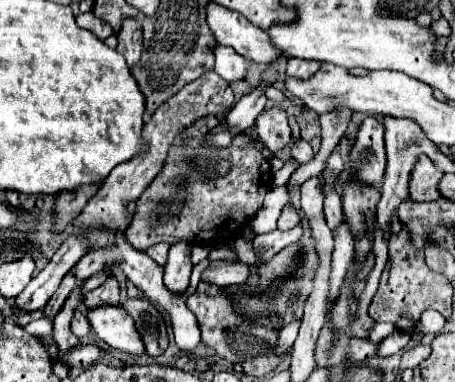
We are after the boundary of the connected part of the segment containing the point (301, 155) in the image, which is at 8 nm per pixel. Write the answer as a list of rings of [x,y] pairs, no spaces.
[[[299,141],[291,145],[291,157],[295,157],[299,163],[309,163],[315,157],[315,153],[307,141]]]

